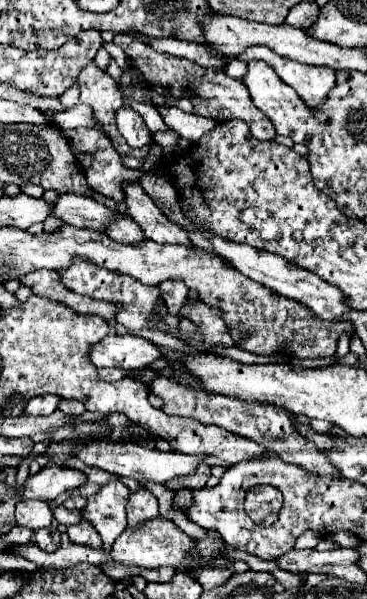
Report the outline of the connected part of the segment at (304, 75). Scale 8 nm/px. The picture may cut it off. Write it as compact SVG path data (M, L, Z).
M264 46L248 48L244 54L238 56L238 60L244 62L264 60L266 64L270 64L276 70L276 74L298 92L298 96L306 102L310 110L316 110L318 104L326 102L330 90L336 86L336 70L324 66L308 66L288 58L280 58L276 52Z

